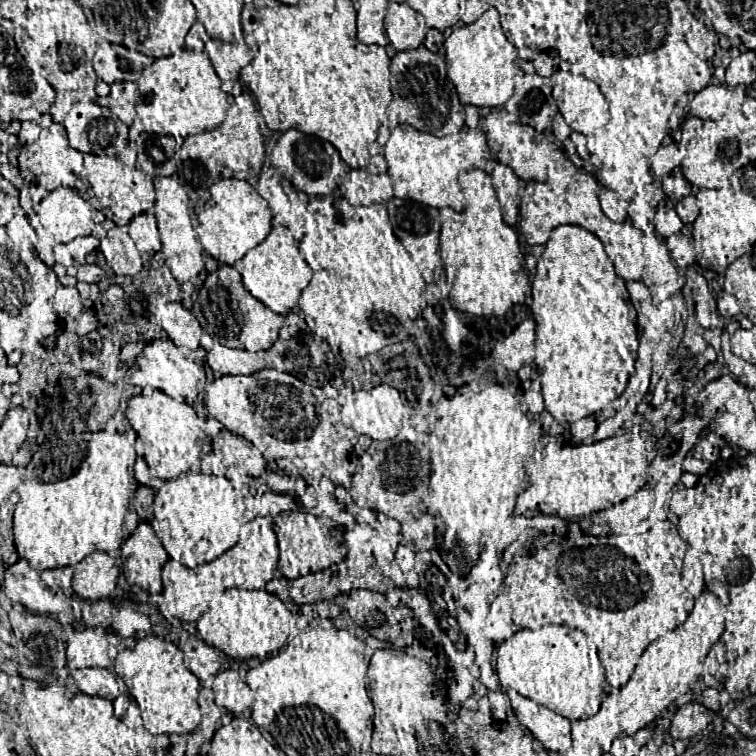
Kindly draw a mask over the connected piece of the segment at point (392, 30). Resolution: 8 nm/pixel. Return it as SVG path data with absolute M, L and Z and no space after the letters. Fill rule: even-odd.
M392 2L388 6L384 28L386 28L386 34L392 42L392 46L398 52L418 48L426 36L424 18L420 14L416 14L408 4Z

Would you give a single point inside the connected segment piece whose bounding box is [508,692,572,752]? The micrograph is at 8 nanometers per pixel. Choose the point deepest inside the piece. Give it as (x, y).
(552, 731)

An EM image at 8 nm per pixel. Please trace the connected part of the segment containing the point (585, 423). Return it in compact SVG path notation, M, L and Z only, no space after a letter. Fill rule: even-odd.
M584 418L584 420L574 422L574 424L570 426L570 432L572 432L572 436L576 438L576 442L584 442L584 440L588 440L588 438L594 436L596 426L598 426L598 422L596 422L594 418Z

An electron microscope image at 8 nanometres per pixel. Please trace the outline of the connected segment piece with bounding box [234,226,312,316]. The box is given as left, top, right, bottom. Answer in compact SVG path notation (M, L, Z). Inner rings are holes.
M282 226L272 228L268 238L262 244L258 244L256 248L252 248L234 268L240 272L244 288L258 302L262 302L274 314L280 314L280 316L298 306L300 296L308 288L310 278L312 278L312 270L308 268L308 264L298 254L296 240Z

